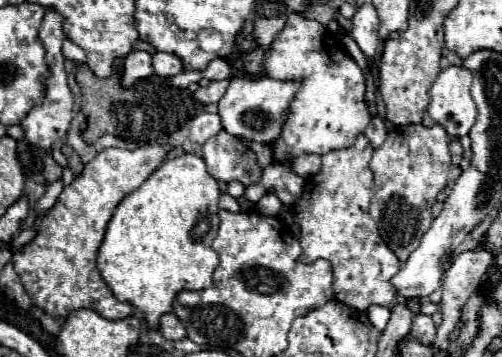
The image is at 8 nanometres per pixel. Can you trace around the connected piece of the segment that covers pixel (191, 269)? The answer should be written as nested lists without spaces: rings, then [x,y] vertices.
[[[191,153],[163,161],[163,165],[153,171],[149,179],[137,191],[127,195],[115,209],[107,225],[105,239],[97,251],[97,269],[119,301],[127,301],[143,311],[149,329],[157,329],[161,315],[173,311],[177,293],[201,291],[211,285],[211,275],[219,265],[219,257],[211,249],[211,243],[219,229],[217,211],[219,185],[207,173],[205,161]]]

